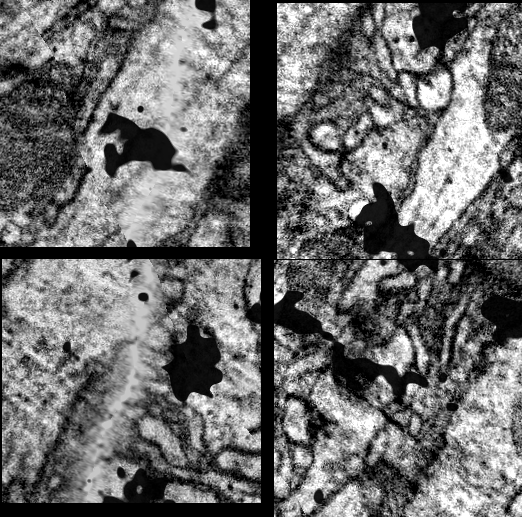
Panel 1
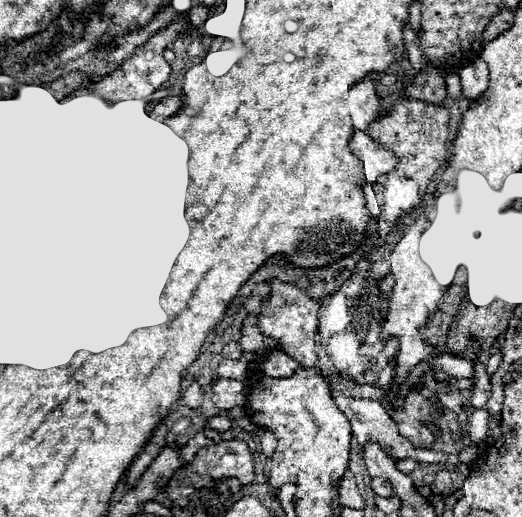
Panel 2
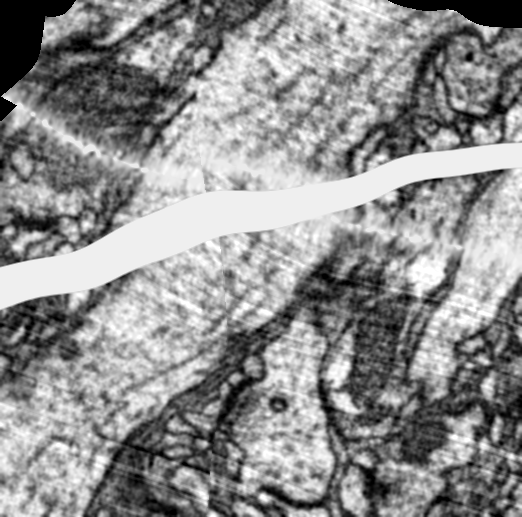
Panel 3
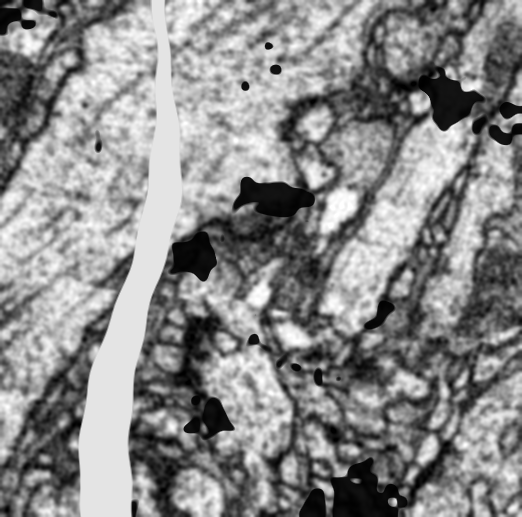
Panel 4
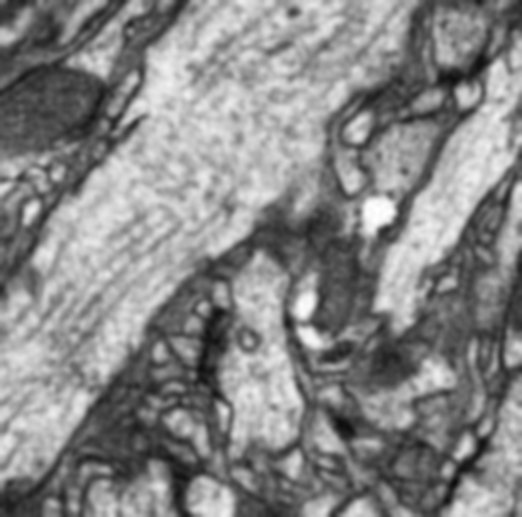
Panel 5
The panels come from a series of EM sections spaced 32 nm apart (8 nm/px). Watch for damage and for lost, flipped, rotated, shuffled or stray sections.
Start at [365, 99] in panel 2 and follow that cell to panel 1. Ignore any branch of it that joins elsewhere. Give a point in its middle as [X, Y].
[326, 137]

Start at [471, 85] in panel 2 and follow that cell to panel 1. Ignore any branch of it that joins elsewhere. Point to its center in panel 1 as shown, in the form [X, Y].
[433, 91]

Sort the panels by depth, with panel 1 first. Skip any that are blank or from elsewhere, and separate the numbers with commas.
1, 3, 5, 4, 2

